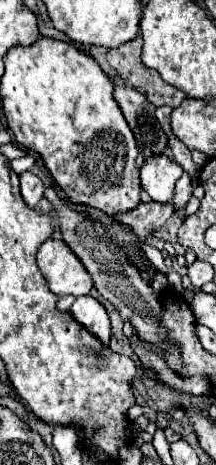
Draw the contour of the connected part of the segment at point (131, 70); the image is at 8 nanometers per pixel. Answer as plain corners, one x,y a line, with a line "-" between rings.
135,37
125,45
109,49
107,61
115,69
115,73
131,87
137,87
153,105
169,105
177,107
187,95
169,83
165,83
157,71
149,69
141,61
141,45
143,39

